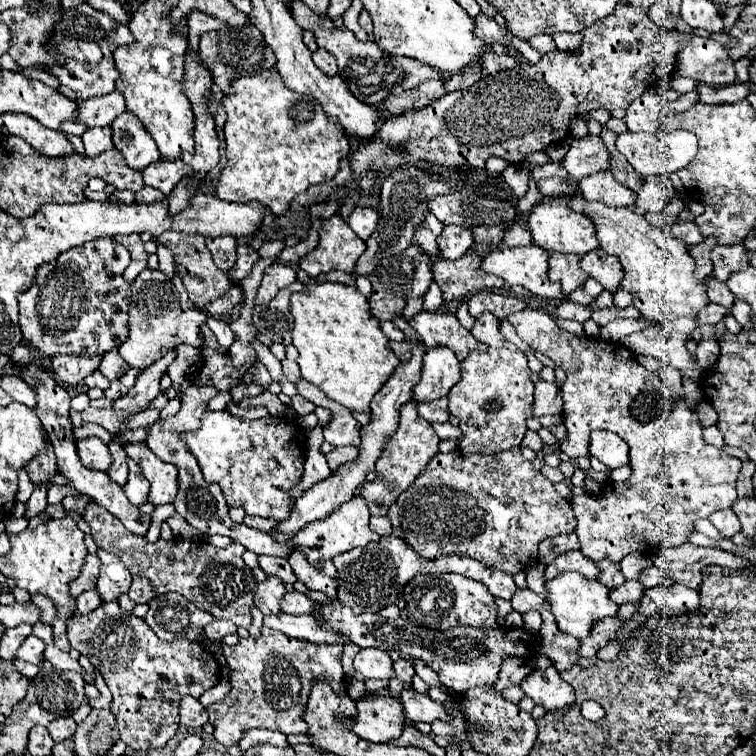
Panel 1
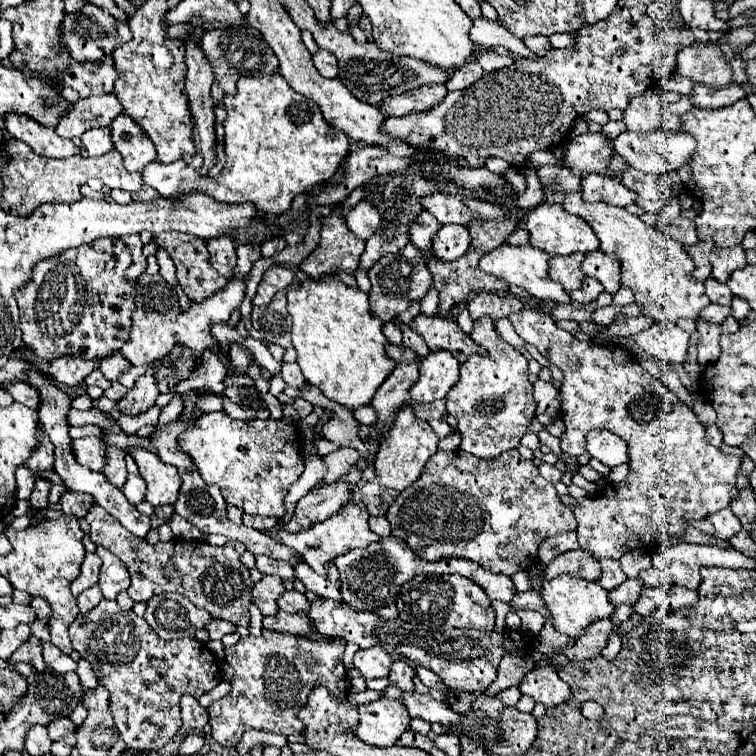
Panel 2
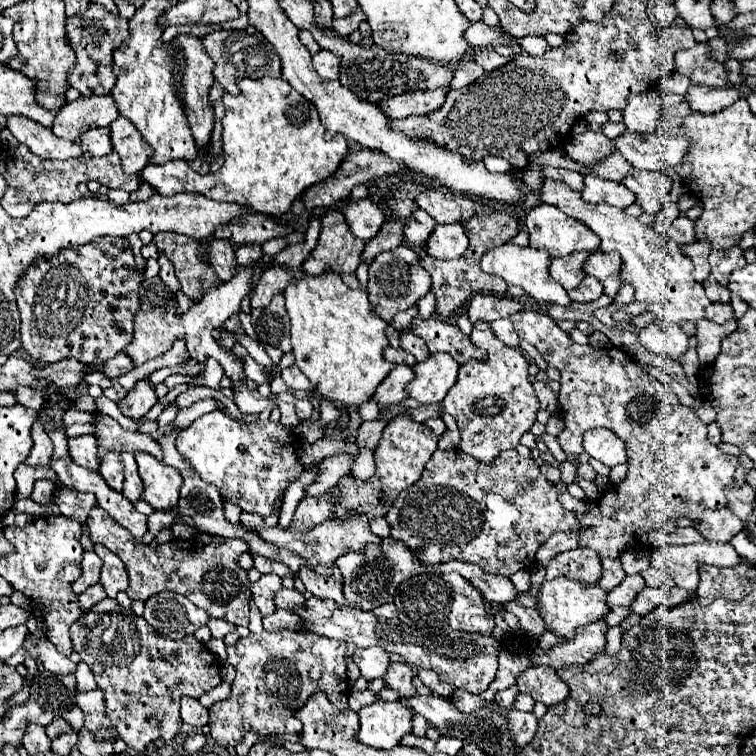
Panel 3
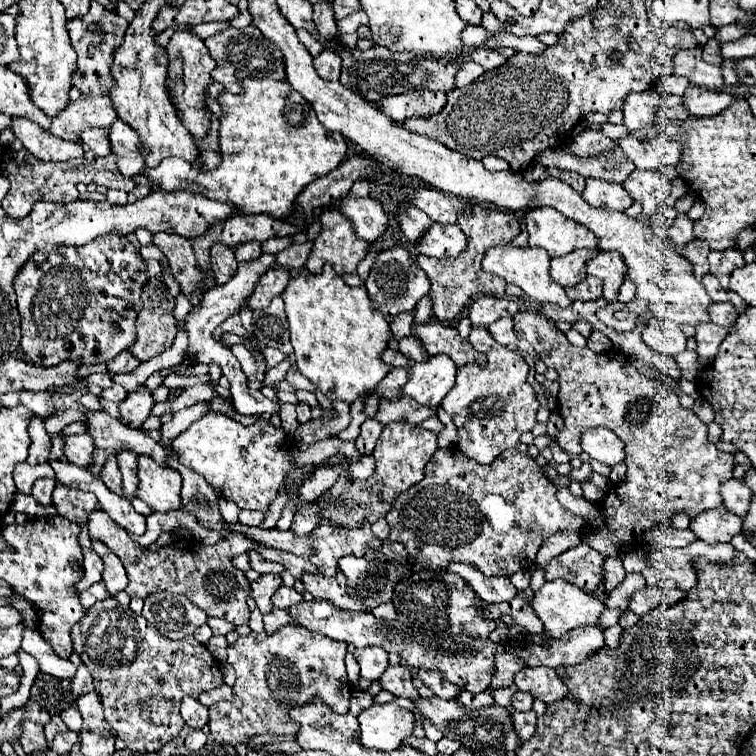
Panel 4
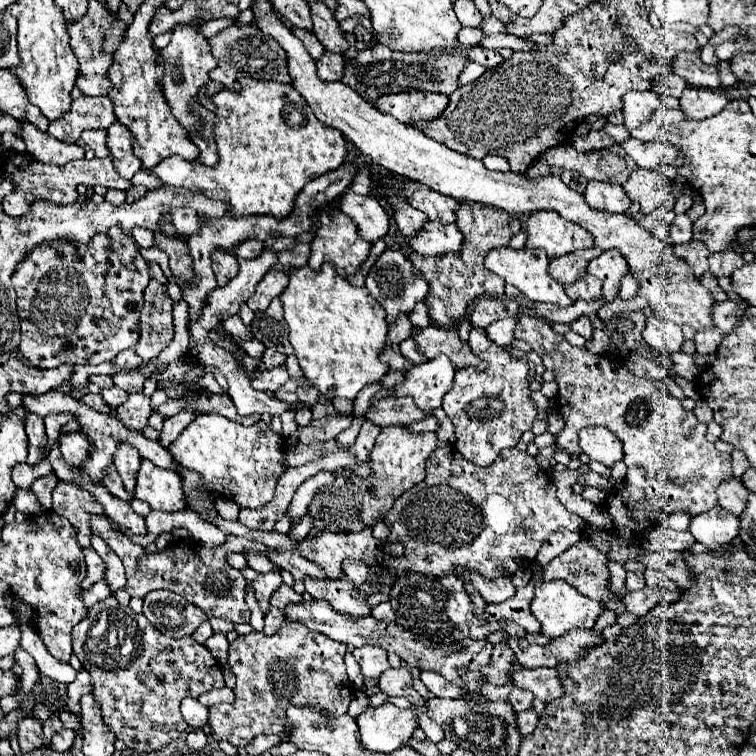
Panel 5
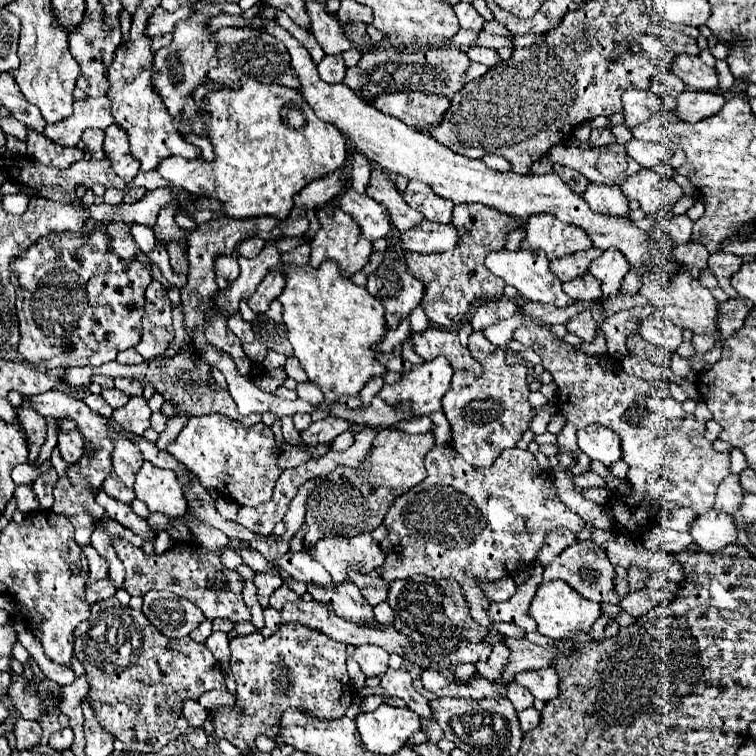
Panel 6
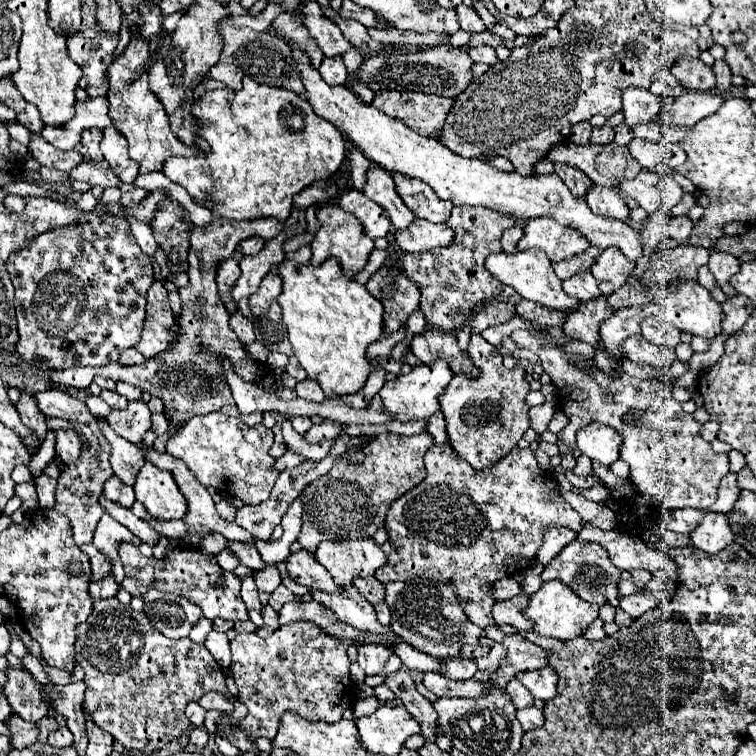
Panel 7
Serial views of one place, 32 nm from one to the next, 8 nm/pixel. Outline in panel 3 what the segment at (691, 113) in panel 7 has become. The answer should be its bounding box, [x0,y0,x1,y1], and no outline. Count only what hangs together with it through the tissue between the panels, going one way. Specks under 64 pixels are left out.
[684,86,742,112]

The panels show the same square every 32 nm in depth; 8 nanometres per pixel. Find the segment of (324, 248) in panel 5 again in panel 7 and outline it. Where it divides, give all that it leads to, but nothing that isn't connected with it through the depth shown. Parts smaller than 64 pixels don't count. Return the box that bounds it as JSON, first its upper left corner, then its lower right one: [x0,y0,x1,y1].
[310,204,374,278]

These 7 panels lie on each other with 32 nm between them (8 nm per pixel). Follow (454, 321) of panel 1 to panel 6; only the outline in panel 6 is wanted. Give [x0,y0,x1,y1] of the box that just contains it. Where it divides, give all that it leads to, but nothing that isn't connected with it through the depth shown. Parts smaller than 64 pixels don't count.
[412,328,482,374]

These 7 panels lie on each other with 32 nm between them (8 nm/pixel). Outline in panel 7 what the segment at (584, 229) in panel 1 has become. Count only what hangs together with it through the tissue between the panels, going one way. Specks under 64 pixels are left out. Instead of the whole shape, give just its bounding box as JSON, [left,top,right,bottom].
[518,216,590,262]

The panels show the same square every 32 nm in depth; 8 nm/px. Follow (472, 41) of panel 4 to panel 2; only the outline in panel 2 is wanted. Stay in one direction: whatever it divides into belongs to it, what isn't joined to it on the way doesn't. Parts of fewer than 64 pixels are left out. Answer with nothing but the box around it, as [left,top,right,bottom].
[470,16,538,60]

